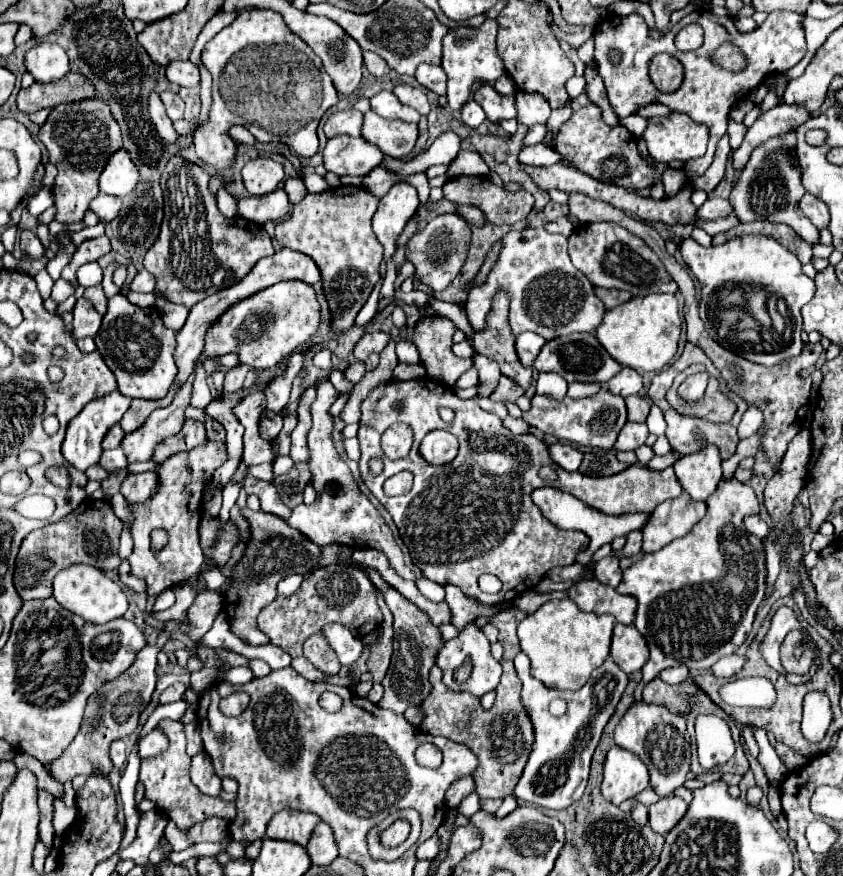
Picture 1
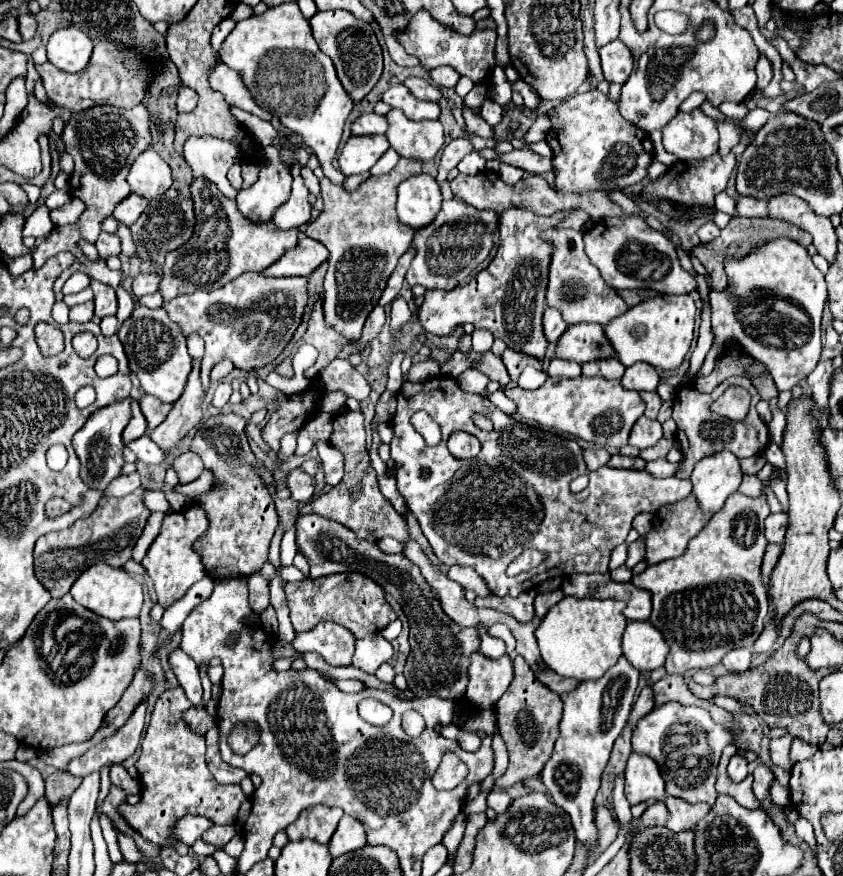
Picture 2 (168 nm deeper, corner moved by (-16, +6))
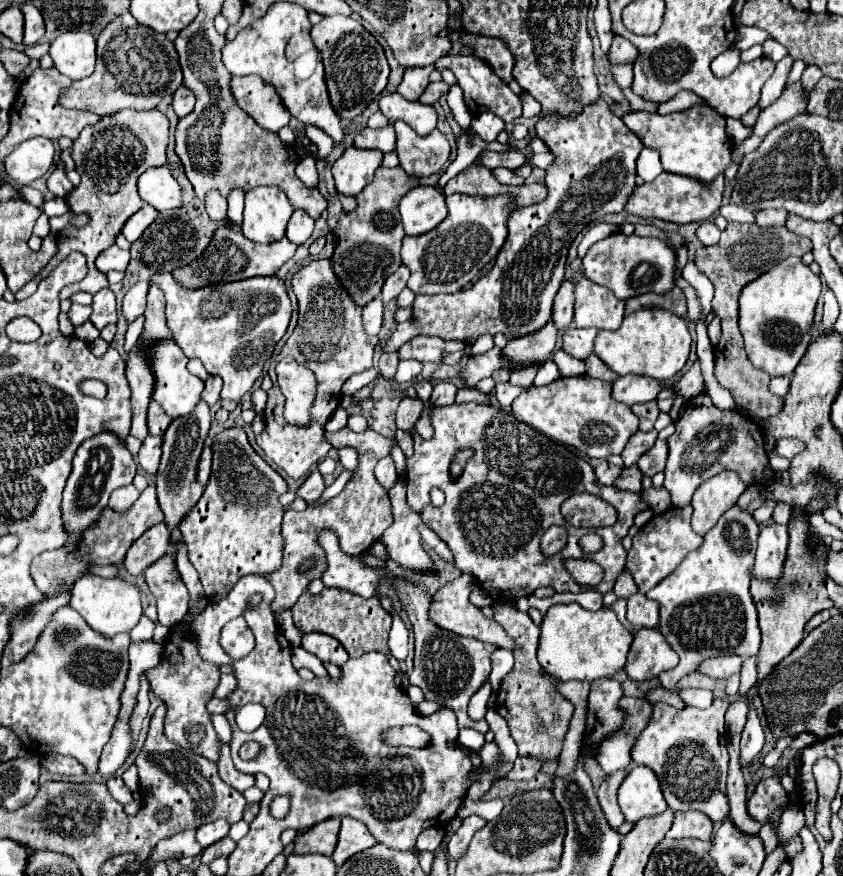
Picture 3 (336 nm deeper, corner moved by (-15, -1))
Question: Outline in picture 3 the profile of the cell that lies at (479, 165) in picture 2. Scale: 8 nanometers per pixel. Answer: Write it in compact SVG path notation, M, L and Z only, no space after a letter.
M481 112L479 116L473 116L471 126L475 128L475 132L485 140L491 142L497 138L497 134L505 128L505 122L501 118L497 118L493 112Z

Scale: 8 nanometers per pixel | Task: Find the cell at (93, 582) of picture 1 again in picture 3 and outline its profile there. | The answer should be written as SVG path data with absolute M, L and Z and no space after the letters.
M85 574L81 576L73 588L71 588L71 608L75 608L85 620L87 624L105 634L105 636L115 636L119 632L131 632L139 618L141 618L141 594L139 588L121 580L121 578L101 578L95 574Z

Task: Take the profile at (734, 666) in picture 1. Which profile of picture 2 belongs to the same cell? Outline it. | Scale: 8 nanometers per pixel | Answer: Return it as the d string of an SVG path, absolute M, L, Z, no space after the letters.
M732 649L724 655L722 665L730 671L730 673L742 673L750 669L750 649Z

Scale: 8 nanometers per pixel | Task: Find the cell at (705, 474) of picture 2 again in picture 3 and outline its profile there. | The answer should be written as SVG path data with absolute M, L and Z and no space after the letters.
M719 472L711 480L705 480L691 500L693 506L693 530L697 534L709 532L721 514L729 510L737 498L745 492L743 480L735 472Z

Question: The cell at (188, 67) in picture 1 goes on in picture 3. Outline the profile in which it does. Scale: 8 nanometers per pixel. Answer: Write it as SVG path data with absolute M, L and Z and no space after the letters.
M233 76L231 94L237 100L239 108L253 116L255 122L265 130L277 132L291 120L287 108L279 104L281 100L275 88L265 84L259 76Z

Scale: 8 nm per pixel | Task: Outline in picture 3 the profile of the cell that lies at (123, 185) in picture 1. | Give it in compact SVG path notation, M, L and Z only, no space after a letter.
M157 166L157 168L147 168L139 176L139 196L155 206L159 212L171 210L181 206L181 188L177 180L171 176L171 170L167 166Z

